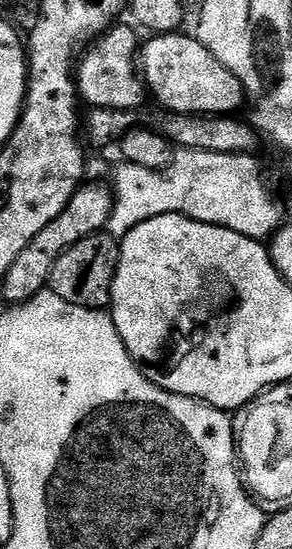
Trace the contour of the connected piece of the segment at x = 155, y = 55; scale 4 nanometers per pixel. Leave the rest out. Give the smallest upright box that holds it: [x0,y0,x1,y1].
[140,31,244,115]

